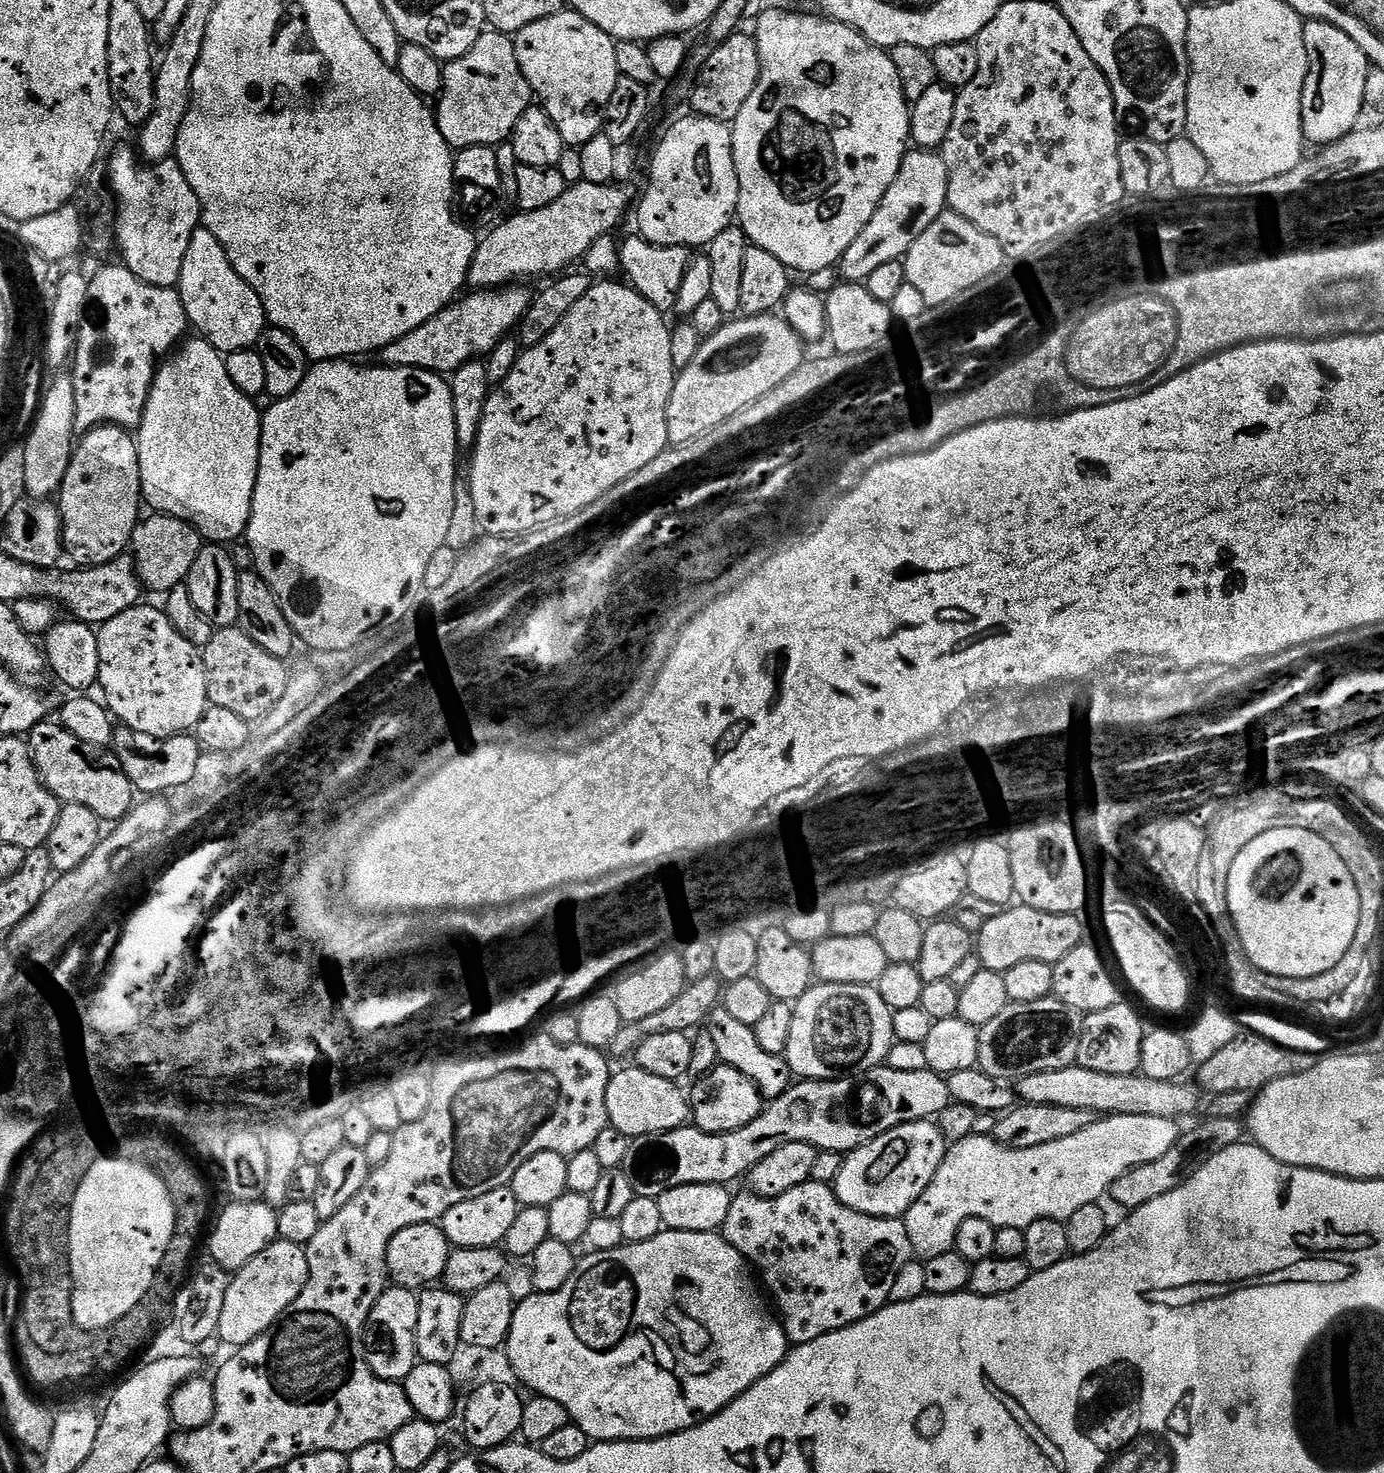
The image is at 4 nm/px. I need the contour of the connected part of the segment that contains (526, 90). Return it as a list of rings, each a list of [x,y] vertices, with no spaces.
[[[485,30],[462,58],[444,64],[444,87],[435,105],[436,125],[453,150],[470,146],[499,146],[511,137],[518,118],[533,107],[534,93],[518,66],[513,37]]]

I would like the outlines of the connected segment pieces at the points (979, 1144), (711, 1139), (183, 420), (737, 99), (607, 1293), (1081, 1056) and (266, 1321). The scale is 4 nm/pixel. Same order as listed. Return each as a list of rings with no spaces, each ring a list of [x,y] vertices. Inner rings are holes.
[[[1109,1116],[1097,1118],[1086,1130],[1070,1134],[1070,1138],[1058,1138],[1058,1142],[1046,1142],[1046,1146],[1007,1148],[991,1135],[973,1134],[951,1145],[948,1159],[938,1166],[938,1174],[926,1186],[926,1190],[910,1206],[903,1217],[913,1253],[921,1261],[938,1258],[938,1254],[953,1251],[958,1228],[968,1218],[982,1218],[996,1229],[1014,1227],[1026,1229],[1039,1220],[1062,1220],[1070,1218],[1082,1206],[1097,1203],[1100,1195],[1107,1193],[1112,1184],[1131,1168],[1152,1162],[1170,1150],[1180,1139],[1181,1129],[1176,1129],[1175,1119],[1153,1116]]]
[[[881,1066],[871,1068],[869,1072],[857,1075],[855,1078],[801,1079],[796,1083],[793,1083],[788,1091],[775,1097],[761,1111],[760,1116],[754,1118],[754,1122],[733,1132],[710,1134],[695,1126],[685,1126],[675,1128],[673,1132],[665,1132],[663,1136],[635,1137],[631,1141],[631,1150],[626,1154],[623,1163],[625,1169],[633,1167],[632,1176],[630,1175],[633,1189],[645,1196],[657,1197],[661,1196],[673,1181],[678,1186],[686,1186],[687,1184],[728,1186],[731,1185],[731,1180],[736,1180],[739,1176],[747,1177],[755,1164],[762,1162],[764,1157],[770,1155],[774,1150],[778,1150],[778,1146],[782,1146],[790,1140],[813,1144],[817,1150],[825,1152],[847,1154],[854,1151],[855,1148],[861,1148],[863,1144],[868,1144],[874,1138],[878,1138],[883,1132],[889,1132],[892,1128],[909,1124],[915,1120],[932,1120],[939,1116],[942,1110],[946,1110],[948,1104],[953,1103],[945,1077],[941,1076],[939,1072],[931,1070],[903,1071]],[[651,1144],[656,1152],[662,1151],[663,1148],[668,1148],[668,1152],[654,1157],[653,1160],[648,1156],[640,1156],[636,1160],[636,1152],[646,1151]]]
[[[203,338],[189,339],[181,343],[157,367],[156,377],[152,379],[150,394],[146,398],[144,413],[138,425],[138,435],[136,436],[136,449],[138,450],[138,466],[140,467],[140,494],[145,505],[152,507],[153,513],[161,516],[173,516],[179,520],[185,520],[187,524],[196,527],[197,532],[205,541],[221,546],[231,545],[231,540],[236,540],[245,535],[248,530],[248,523],[252,517],[252,499],[256,489],[256,479],[258,478],[258,466],[260,465],[260,426],[262,423],[261,409],[256,409],[257,401],[253,397],[242,394],[238,386],[234,386],[230,374],[226,374],[224,356],[215,348],[209,340]]]
[[[737,34],[719,41],[709,51],[708,56],[699,65],[700,73],[694,76],[690,93],[691,111],[698,116],[721,120],[731,125],[738,118],[742,106],[746,106],[746,98],[754,94],[754,86],[758,86],[760,77],[760,58],[758,46],[751,35]]]
[[[719,1231],[715,1232],[659,1232],[654,1238],[650,1238],[650,1242],[638,1242],[637,1244],[629,1244],[627,1242],[621,1243],[619,1247],[612,1248],[608,1251],[589,1251],[589,1256],[581,1255],[576,1262],[576,1269],[571,1278],[566,1282],[566,1286],[562,1286],[562,1290],[554,1290],[553,1292],[536,1292],[525,1300],[517,1303],[514,1310],[514,1318],[512,1319],[512,1329],[508,1335],[508,1342],[506,1351],[510,1362],[514,1366],[514,1374],[517,1381],[532,1391],[538,1396],[545,1396],[546,1398],[554,1398],[554,1402],[562,1402],[562,1406],[566,1406],[568,1411],[568,1419],[571,1423],[579,1426],[582,1430],[586,1430],[589,1441],[592,1442],[611,1442],[613,1440],[657,1440],[663,1436],[673,1436],[676,1432],[685,1432],[694,1426],[698,1426],[704,1420],[708,1420],[712,1416],[717,1416],[726,1406],[730,1406],[730,1402],[734,1402],[745,1392],[750,1390],[750,1386],[754,1386],[754,1382],[758,1382],[766,1374],[770,1374],[770,1370],[774,1370],[784,1361],[785,1356],[790,1351],[788,1342],[788,1335],[784,1333],[784,1325],[780,1323],[779,1319],[764,1305],[765,1297],[762,1295],[761,1289],[755,1288],[752,1285],[753,1273],[750,1271],[750,1265],[744,1256],[738,1250],[734,1250],[734,1246],[730,1242],[724,1240],[723,1235]]]
[[[1127,1002],[1110,1006],[1107,1010],[1089,1012],[1080,1020],[1078,1058],[1075,1067],[1098,1070],[1098,1074],[1134,1076],[1140,1072],[1141,1044],[1146,1025]]]
[[[276,1239],[229,1279],[226,1306],[222,1306],[218,1329],[219,1339],[224,1339],[231,1346],[254,1342],[254,1338],[269,1332],[281,1320],[294,1298],[302,1294],[307,1281],[308,1253],[305,1245]]]

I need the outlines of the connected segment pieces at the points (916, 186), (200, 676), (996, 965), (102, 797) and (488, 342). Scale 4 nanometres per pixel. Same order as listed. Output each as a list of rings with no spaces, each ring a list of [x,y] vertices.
[[[909,150],[898,170],[898,178],[886,190],[874,218],[862,226],[862,234],[850,242],[850,250],[842,254],[840,275],[848,282],[867,282],[870,274],[886,262],[903,261],[910,246],[948,208],[948,171],[943,155],[932,150]]]
[[[144,607],[131,608],[118,614],[118,618],[110,618],[110,622],[99,625],[96,634],[100,659],[99,691],[104,691],[103,699],[109,713],[119,723],[121,720],[125,729],[157,738],[191,733],[210,706],[206,666],[201,649],[186,642],[186,638],[174,630],[170,618],[159,607]]]
[[[1008,906],[997,917],[985,919],[980,924],[980,936],[975,937],[974,952],[985,969],[1003,974],[1018,962],[1046,962],[1057,964],[1070,950],[1074,950],[1085,939],[1084,924],[1079,915],[1048,913],[1031,906]]]
[[[45,722],[27,733],[26,743],[42,782],[64,804],[86,806],[102,822],[119,822],[134,806],[134,789],[120,765],[120,757],[108,748],[99,748],[74,738],[59,722]]]
[[[501,286],[499,288],[485,288],[483,290],[472,290],[461,295],[459,299],[443,308],[430,322],[418,326],[418,330],[410,330],[402,338],[390,342],[390,346],[380,349],[378,353],[379,363],[390,368],[421,368],[427,372],[437,374],[451,374],[456,372],[466,362],[477,358],[487,357],[489,352],[498,346],[498,342],[509,335],[508,332],[517,327],[527,314],[532,304],[533,293],[528,293],[524,286]]]

